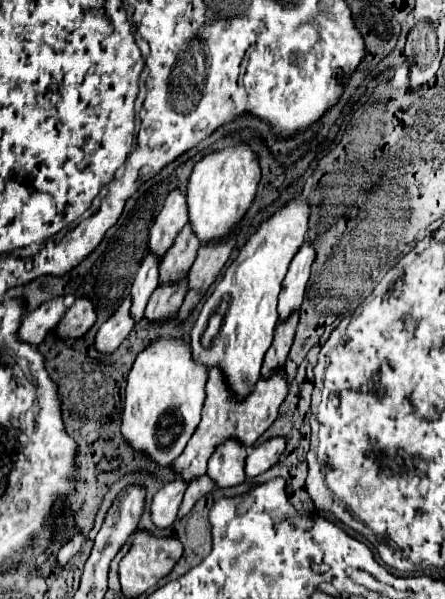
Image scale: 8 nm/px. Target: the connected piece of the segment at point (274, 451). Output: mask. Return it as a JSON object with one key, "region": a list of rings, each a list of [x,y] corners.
{"region":[[[274,437],[274,439],[254,447],[254,451],[250,451],[246,457],[246,475],[256,477],[256,475],[268,471],[270,467],[274,467],[278,463],[278,457],[282,455],[284,447],[286,447],[286,441],[282,437]]]}

